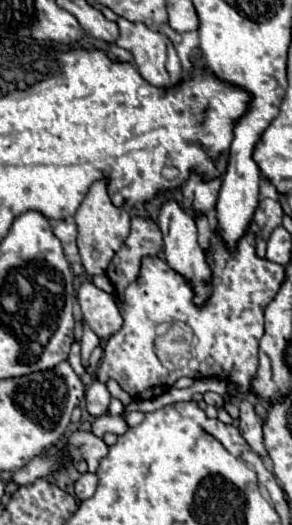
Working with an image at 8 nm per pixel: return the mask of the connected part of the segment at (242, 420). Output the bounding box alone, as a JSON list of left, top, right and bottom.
[239,396,267,456]

